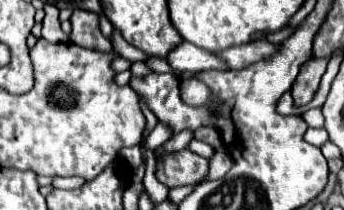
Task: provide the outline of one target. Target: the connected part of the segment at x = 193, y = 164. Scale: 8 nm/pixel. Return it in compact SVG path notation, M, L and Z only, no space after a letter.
M182 149L180 153L164 153L164 157L156 157L156 179L168 189L200 183L206 177L206 173L208 159L192 153L190 149Z

